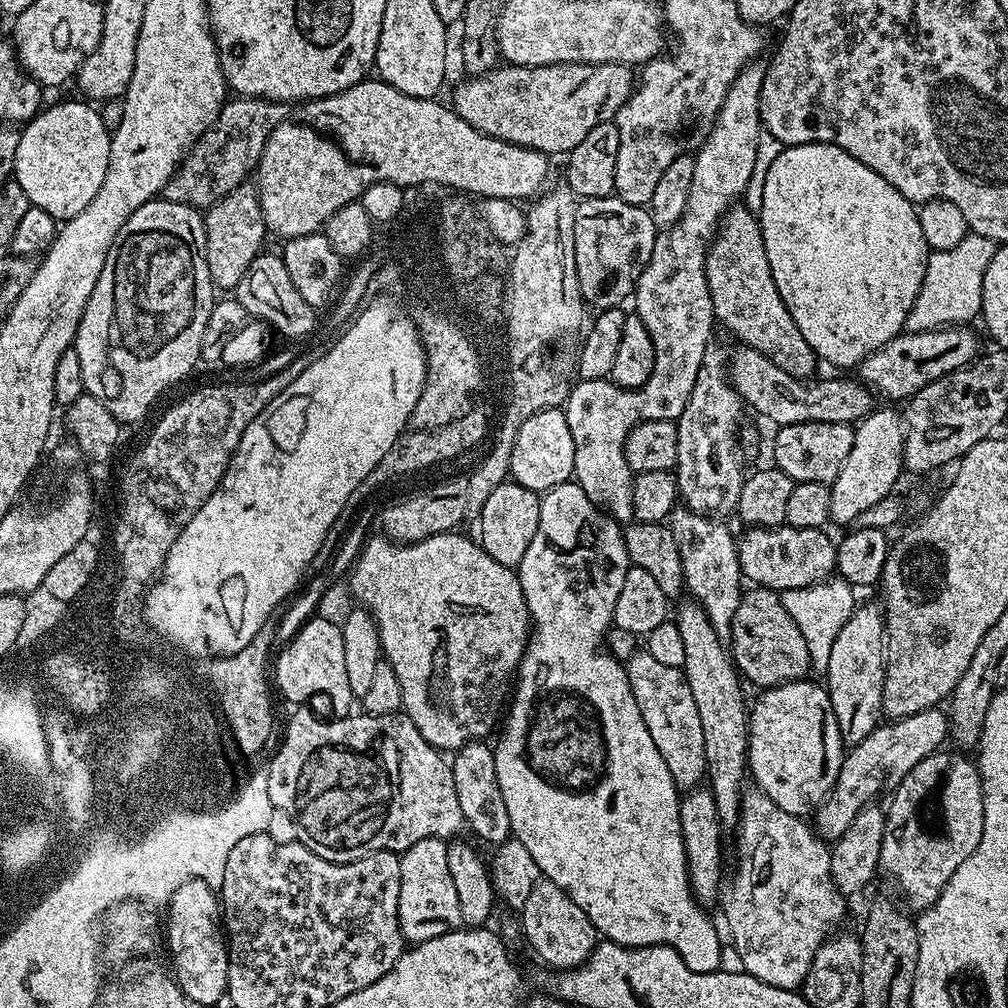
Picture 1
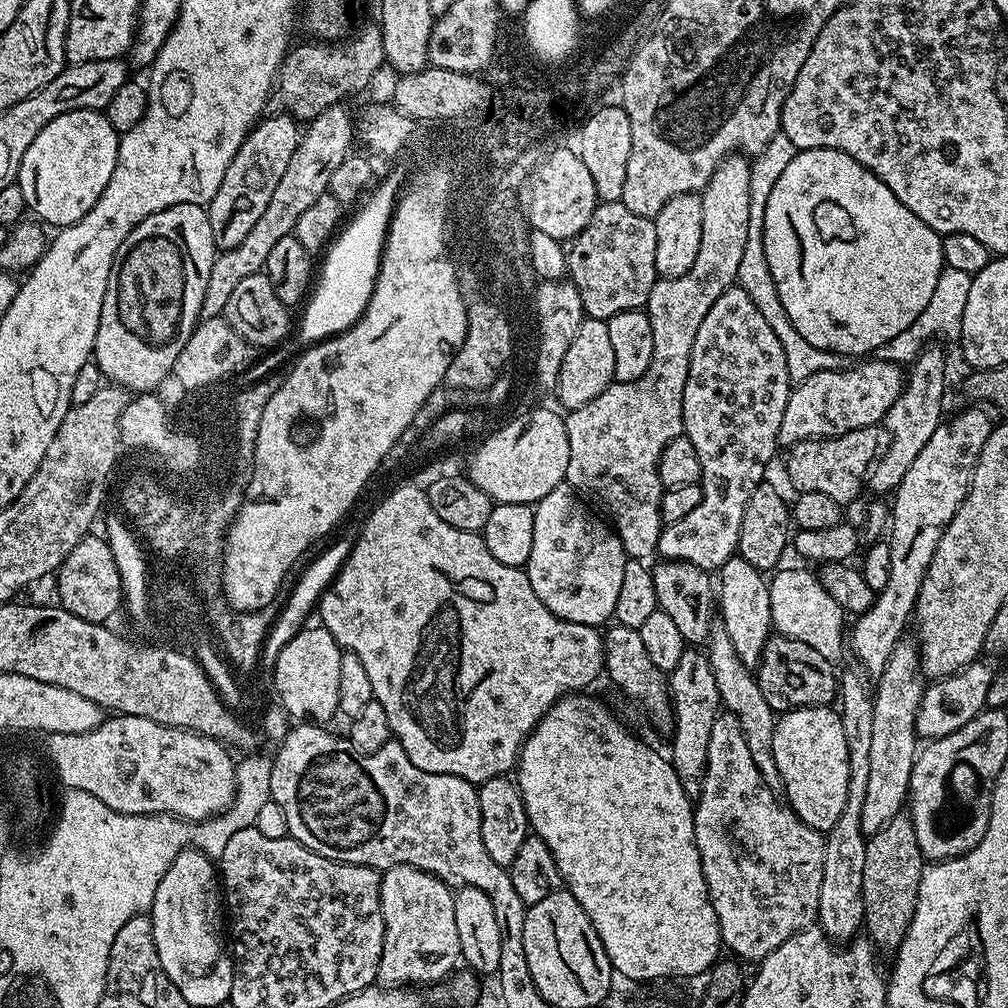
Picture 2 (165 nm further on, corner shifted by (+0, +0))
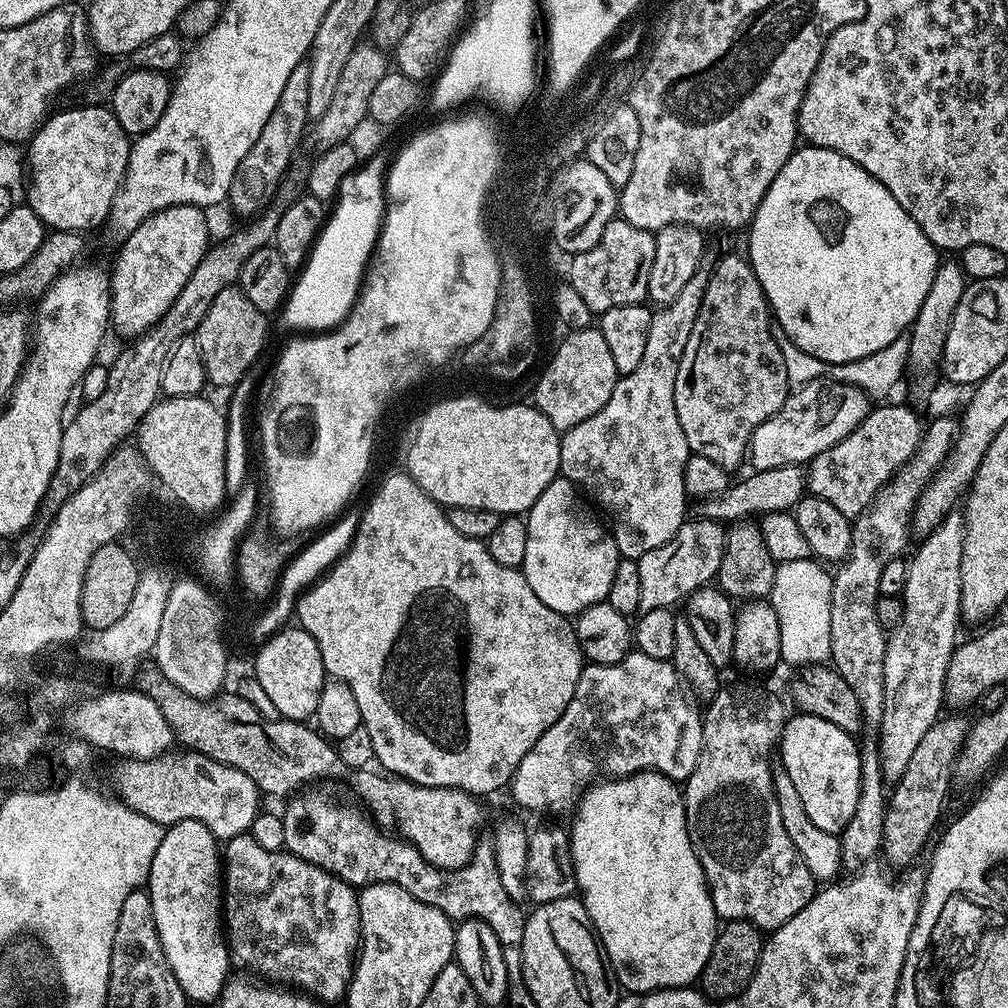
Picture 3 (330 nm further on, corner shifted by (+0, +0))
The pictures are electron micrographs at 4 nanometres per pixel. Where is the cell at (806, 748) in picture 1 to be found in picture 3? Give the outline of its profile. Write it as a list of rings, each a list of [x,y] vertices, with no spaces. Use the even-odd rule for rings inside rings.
[[[789,715],[784,721],[778,741],[779,763],[784,765],[786,774],[802,797],[802,806],[810,814],[810,822],[833,834],[843,832],[854,818],[854,806],[858,806],[860,793],[860,749],[853,733],[826,722],[826,718]]]

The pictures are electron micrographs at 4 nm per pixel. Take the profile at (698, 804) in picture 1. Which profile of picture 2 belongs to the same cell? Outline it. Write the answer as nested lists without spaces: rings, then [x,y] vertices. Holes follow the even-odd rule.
[[[696,646],[685,647],[682,658],[678,658],[678,666],[667,673],[667,678],[672,720],[672,769],[682,782],[682,790],[686,790],[689,798],[696,798],[702,790],[704,772],[708,769],[710,734],[722,711],[718,682],[714,682],[714,670],[708,661],[707,651]]]

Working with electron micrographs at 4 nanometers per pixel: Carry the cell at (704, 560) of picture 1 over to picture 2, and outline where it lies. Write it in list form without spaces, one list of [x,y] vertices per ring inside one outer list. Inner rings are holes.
[[[722,626],[713,627],[712,635],[706,641],[706,651],[710,666],[714,670],[714,682],[718,682],[721,705],[740,719],[742,732],[746,734],[746,744],[750,746],[750,756],[754,758],[762,778],[773,790],[783,789],[782,774],[778,770],[778,762],[774,762],[772,741],[778,719],[777,713],[773,712],[770,702],[766,702],[755,675],[742,664],[742,659],[739,658],[726,629]]]

